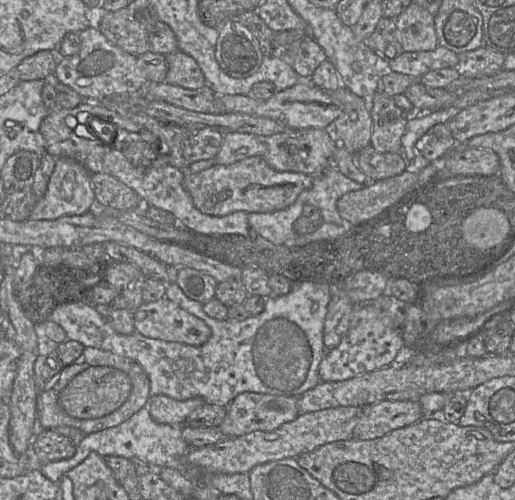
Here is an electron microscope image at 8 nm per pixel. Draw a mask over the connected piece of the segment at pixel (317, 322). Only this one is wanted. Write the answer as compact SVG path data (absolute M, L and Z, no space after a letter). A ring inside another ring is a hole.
M296 282L288 294L266 298L264 310L245 320L217 320L209 317L203 305L188 298L176 283L167 284L165 297L185 311L203 320L211 329L211 336L201 346L179 342L168 342L143 336L137 331L129 335L117 333L89 302L72 302L58 306L48 317L60 325L67 338L93 347L110 351L137 362L150 380L150 395L166 395L176 400L201 397L207 404L228 407L239 394L244 392L265 393L280 396L300 397L318 385L318 369L327 349L324 344L324 323L327 306L331 299L331 285L326 283Z

